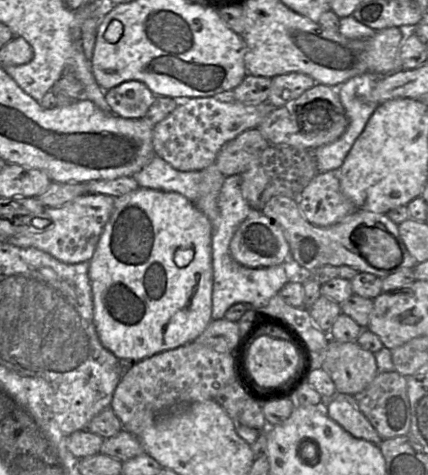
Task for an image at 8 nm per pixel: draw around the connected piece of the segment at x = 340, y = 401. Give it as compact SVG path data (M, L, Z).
M335 394L332 397L333 398L324 398L333 399L329 402L327 406L327 415L329 416L329 418L339 424L345 431L350 433L353 437L379 445L382 438L378 435L377 431L373 428L373 426L363 415L363 413L357 408L354 403L354 396Z

